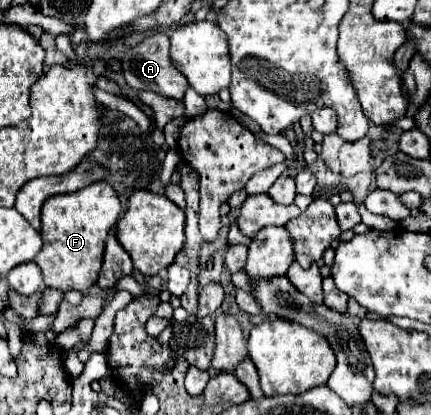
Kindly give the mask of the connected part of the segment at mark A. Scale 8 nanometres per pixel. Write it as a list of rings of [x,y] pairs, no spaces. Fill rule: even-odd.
[[[153,34],[145,38],[141,44],[129,48],[123,56],[123,74],[129,86],[135,90],[151,90],[161,96],[169,96],[175,100],[183,100],[185,90],[189,88],[187,78],[171,64],[169,58],[169,38],[165,34]]]

